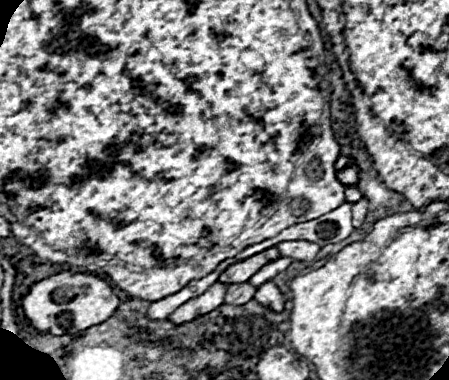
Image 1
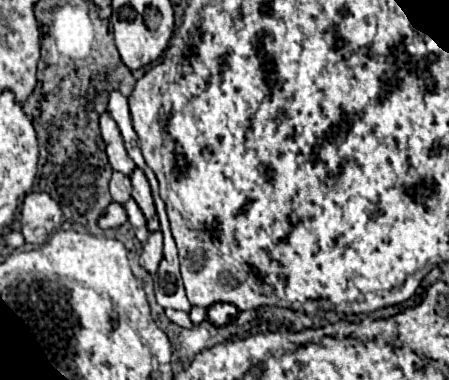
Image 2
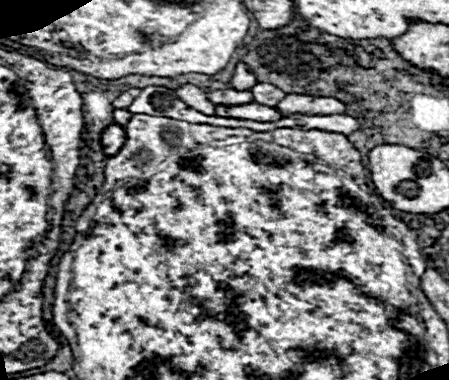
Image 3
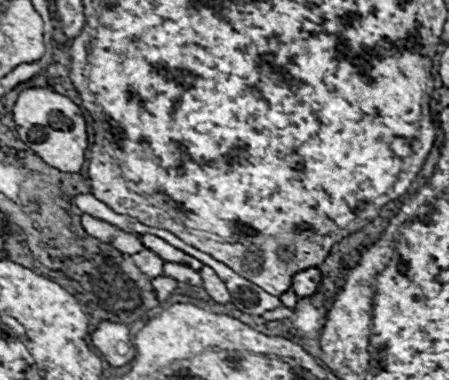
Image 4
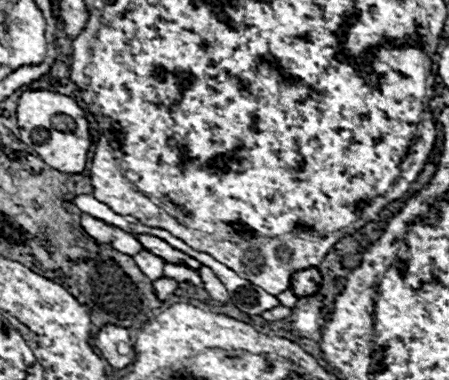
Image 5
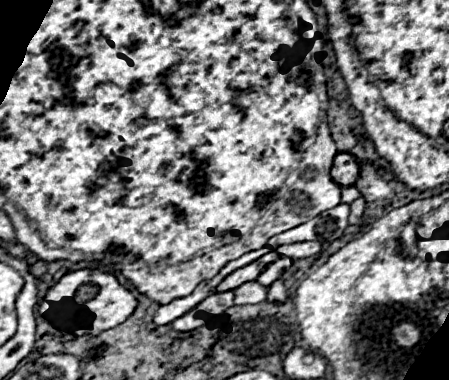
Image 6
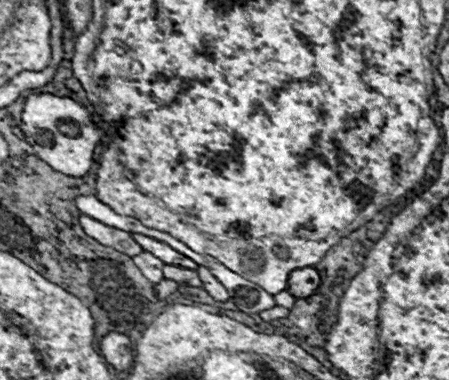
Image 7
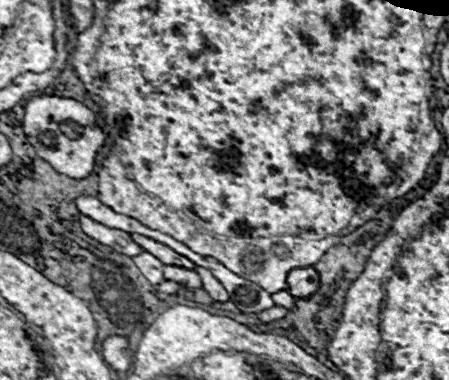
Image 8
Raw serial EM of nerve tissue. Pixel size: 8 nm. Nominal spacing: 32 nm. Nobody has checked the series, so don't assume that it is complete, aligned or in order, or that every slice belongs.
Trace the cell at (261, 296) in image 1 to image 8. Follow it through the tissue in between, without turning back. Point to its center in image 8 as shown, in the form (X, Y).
(167, 289)

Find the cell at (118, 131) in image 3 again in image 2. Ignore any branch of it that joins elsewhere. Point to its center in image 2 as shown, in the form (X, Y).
(222, 316)

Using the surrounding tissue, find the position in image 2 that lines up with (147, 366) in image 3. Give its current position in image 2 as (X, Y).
(417, 194)

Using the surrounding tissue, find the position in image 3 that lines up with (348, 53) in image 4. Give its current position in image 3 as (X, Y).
(165, 365)

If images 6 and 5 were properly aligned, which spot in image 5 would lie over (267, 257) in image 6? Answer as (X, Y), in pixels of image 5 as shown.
(189, 261)

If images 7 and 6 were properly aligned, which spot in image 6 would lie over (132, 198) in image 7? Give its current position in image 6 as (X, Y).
(183, 273)

